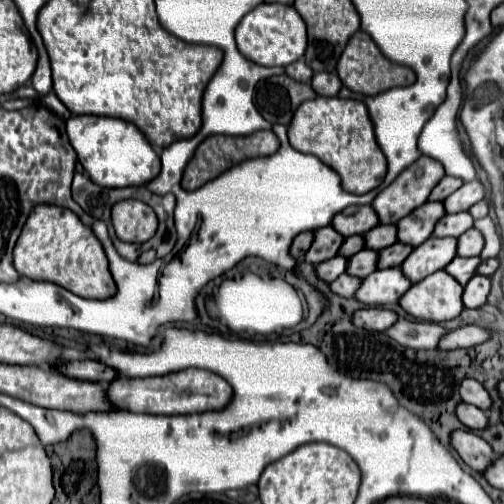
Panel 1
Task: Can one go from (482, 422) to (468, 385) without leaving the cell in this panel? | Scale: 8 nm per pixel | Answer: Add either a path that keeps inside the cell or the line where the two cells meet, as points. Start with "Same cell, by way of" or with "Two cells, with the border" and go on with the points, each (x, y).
Two cells, with the border (462, 402), (475, 405), (475, 407), (478, 407), (479, 409), (482, 409), (484, 412), (487, 413)

